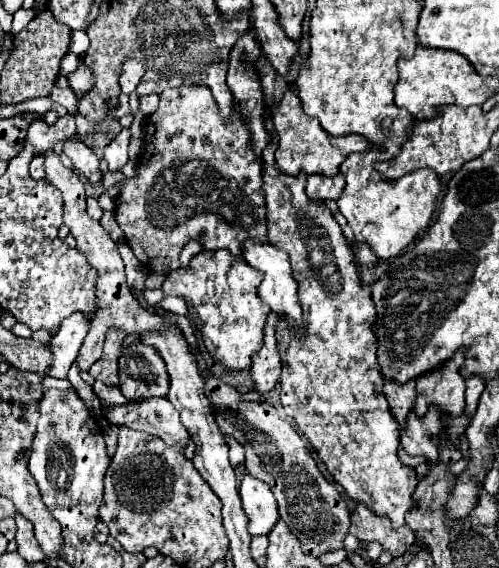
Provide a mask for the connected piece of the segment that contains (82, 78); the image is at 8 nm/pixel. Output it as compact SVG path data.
M79 62L77 72L69 76L69 86L75 90L77 98L79 98L81 94L85 94L85 90L89 90L89 88L93 86L93 76L91 76L91 70L89 70L83 62Z

